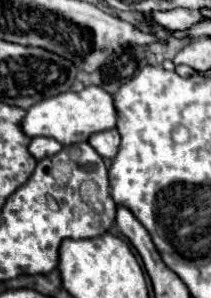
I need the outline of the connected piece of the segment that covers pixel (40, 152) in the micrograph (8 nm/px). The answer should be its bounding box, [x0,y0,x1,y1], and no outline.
[29,136,63,160]

